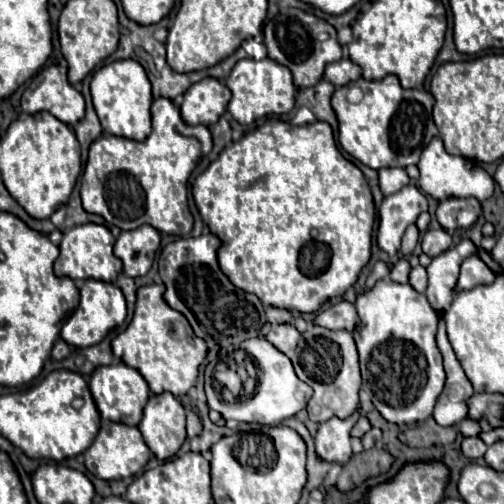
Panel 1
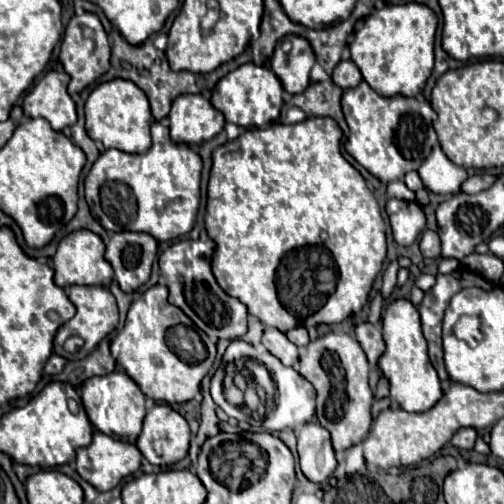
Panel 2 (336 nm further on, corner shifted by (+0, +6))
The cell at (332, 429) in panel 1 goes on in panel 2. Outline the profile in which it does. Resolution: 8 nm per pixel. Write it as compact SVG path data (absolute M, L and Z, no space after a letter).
M308 422L298 432L298 460L304 476L316 484L326 482L336 470L338 460L330 432L318 422Z

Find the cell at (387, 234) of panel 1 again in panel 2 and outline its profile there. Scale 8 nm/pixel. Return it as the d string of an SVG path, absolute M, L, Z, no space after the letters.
M394 198L386 202L386 212L390 218L394 240L402 246L410 246L426 224L424 210L418 202L404 202Z

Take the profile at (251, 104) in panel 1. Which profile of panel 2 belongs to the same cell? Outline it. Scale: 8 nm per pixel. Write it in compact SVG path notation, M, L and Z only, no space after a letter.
M248 62L236 68L234 72L228 72L222 80L218 80L210 100L224 114L226 122L246 128L246 126L264 126L274 122L280 116L280 108L284 102L282 94L284 94L284 88L270 68Z

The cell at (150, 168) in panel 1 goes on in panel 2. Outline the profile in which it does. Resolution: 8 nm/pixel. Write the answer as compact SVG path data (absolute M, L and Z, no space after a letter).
M152 120L150 124L152 132L152 146L144 154L126 154L122 150L110 148L104 150L94 166L90 168L88 176L84 178L84 192L86 192L86 202L98 218L98 222L110 230L110 232L120 232L120 230L132 230L132 232L148 232L156 240L172 240L182 234L188 234L194 228L196 212L200 206L200 170L202 170L202 158L198 152L194 152L188 144L176 144L170 138L168 126L164 126L158 120Z

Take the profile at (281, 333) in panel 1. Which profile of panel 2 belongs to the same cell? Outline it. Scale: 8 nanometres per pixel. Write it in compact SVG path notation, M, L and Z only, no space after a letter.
M266 328L264 330L264 336L262 336L262 344L276 358L280 358L286 366L294 366L298 362L298 348L278 328Z

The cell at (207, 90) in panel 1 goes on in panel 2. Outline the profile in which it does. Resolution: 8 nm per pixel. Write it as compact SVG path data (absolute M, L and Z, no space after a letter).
M182 94L172 102L172 110L168 114L172 140L190 146L198 146L204 140L214 138L224 124L224 114L202 94Z

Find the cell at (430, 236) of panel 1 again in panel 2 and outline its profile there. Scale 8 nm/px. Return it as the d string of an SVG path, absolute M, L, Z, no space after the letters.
M426 230L420 238L420 252L426 258L438 258L440 256L440 238L434 230Z

